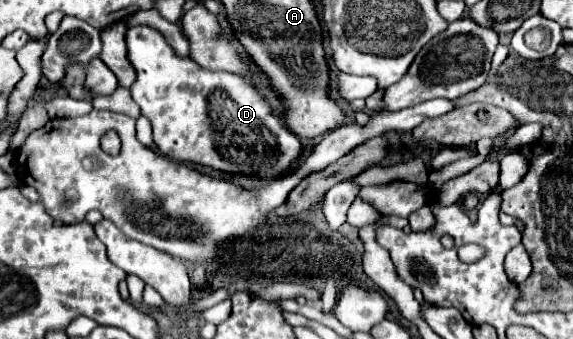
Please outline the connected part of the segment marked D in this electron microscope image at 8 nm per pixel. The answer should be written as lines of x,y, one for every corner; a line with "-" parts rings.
149,25
127,29
129,59
137,71
131,95
153,125
157,149
181,163
207,165
231,173
281,175
301,155
301,141
241,75
205,71
193,59
179,57
165,37

